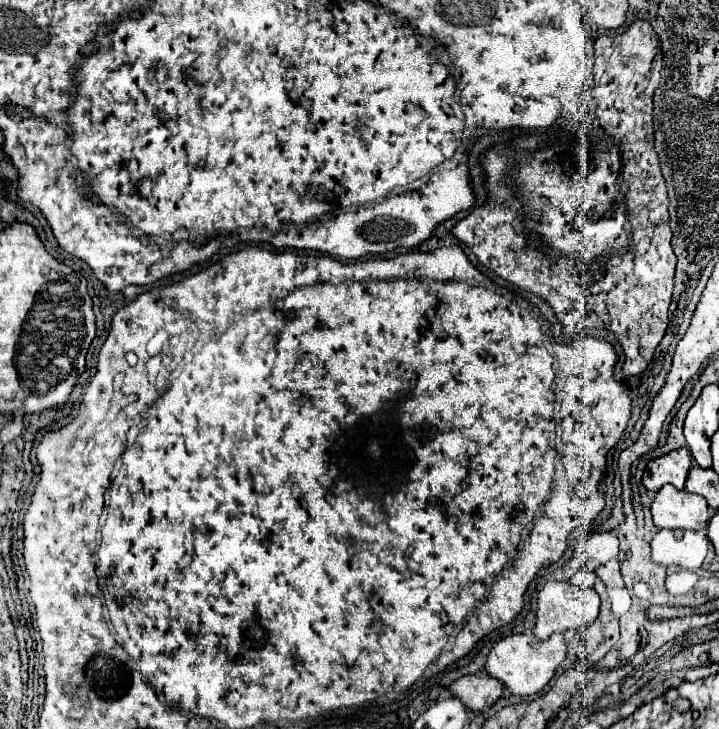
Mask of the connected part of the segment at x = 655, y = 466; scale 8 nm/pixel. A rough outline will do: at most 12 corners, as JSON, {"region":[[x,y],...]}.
{"region":[[687,447],[647,463],[643,485],[659,491],[671,483],[685,489],[691,469]]}

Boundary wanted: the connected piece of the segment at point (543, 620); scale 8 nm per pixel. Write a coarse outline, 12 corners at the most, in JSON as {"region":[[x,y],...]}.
{"region":[[553,581],[537,595],[535,637],[591,625],[599,595]]}

